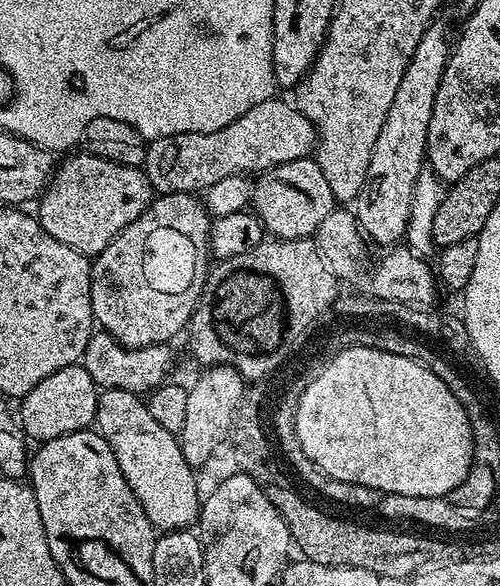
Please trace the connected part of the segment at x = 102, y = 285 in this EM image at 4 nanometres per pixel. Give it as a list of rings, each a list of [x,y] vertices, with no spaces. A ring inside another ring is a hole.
[[[181,191],[180,193],[172,193],[171,195],[158,195],[151,202],[150,208],[144,213],[140,213],[140,217],[136,217],[136,221],[132,221],[132,225],[128,225],[110,242],[108,249],[104,249],[96,256],[93,256],[90,265],[90,296],[92,297],[92,313],[94,314],[95,324],[105,334],[110,335],[122,347],[157,347],[159,345],[169,344],[169,339],[174,339],[178,334],[187,330],[190,318],[193,317],[194,311],[198,308],[198,301],[202,298],[202,287],[206,284],[208,274],[208,264],[211,262],[210,254],[210,224],[212,216],[209,211],[203,209],[193,194]]]

